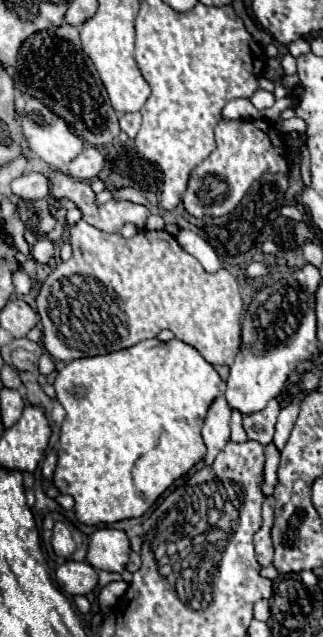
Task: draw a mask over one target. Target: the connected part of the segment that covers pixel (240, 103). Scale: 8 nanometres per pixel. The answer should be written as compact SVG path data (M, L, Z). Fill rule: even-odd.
M238 98L226 104L222 115L228 117L228 119L250 119L250 115L254 119L258 119L260 111L252 105L250 99Z

